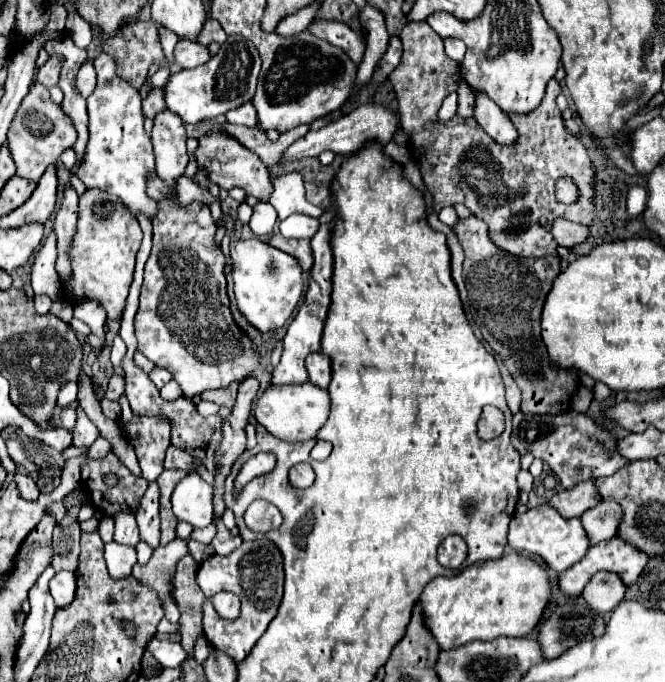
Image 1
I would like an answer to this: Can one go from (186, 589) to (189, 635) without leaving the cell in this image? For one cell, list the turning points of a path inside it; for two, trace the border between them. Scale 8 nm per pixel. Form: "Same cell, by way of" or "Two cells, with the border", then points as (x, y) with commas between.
Same cell, by way of (190, 612)

